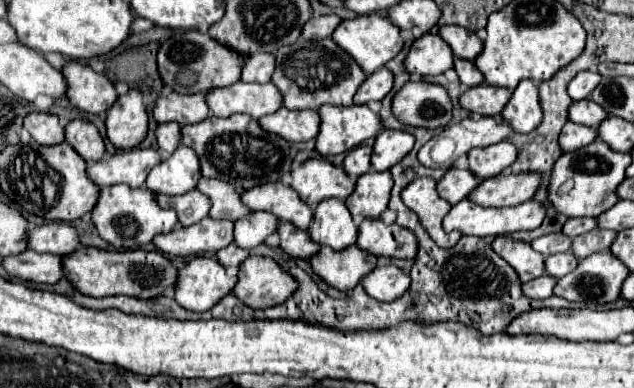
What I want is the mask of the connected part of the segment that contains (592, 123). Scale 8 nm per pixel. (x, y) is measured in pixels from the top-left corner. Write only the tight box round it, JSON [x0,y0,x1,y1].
[568,99,608,127]

